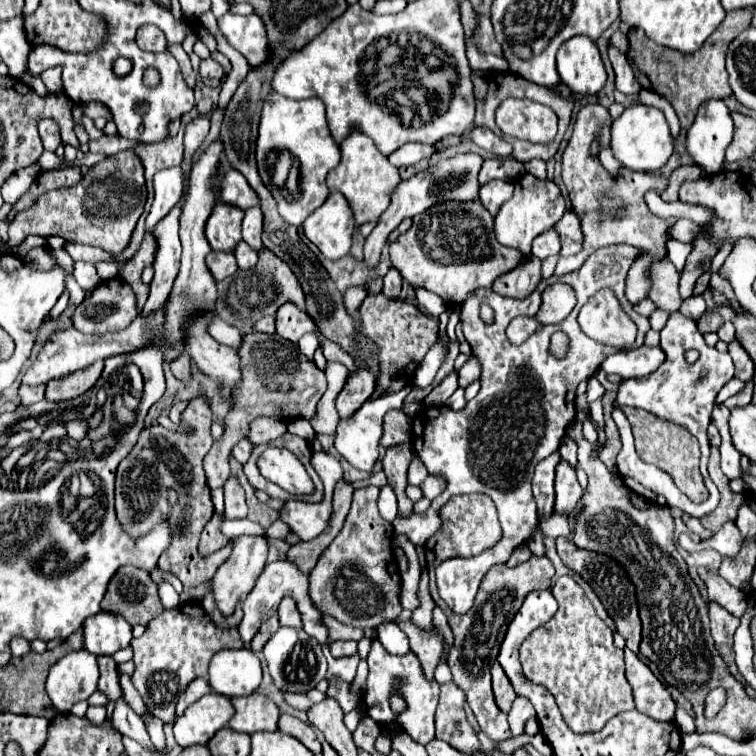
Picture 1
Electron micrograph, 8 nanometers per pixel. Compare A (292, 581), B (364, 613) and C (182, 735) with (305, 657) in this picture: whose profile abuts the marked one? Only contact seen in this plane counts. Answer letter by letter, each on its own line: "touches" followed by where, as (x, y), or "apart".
A: touches (313, 637)
B: apart
C: apart

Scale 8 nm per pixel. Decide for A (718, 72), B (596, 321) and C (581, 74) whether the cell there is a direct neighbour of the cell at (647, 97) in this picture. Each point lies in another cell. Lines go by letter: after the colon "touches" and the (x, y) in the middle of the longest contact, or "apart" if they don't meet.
A: touches (670, 104)
B: apart
C: apart

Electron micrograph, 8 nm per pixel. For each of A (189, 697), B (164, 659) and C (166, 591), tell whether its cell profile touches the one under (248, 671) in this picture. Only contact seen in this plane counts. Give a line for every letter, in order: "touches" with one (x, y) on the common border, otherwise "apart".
A: touches (209, 684)
B: touches (216, 653)
C: apart

